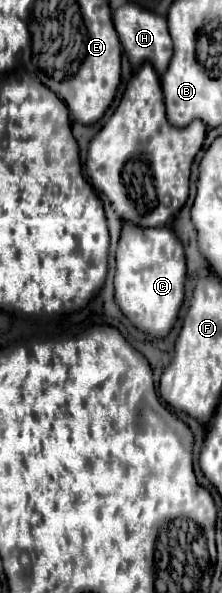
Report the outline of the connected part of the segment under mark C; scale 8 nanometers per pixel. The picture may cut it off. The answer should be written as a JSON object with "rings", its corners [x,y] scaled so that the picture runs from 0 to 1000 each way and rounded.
{"rings":[[[554,376],[527,417],[518,511],[626,558],[707,572],[761,565],[833,504],[838,467],[824,413],[770,383],[617,386],[617,379]]]}

